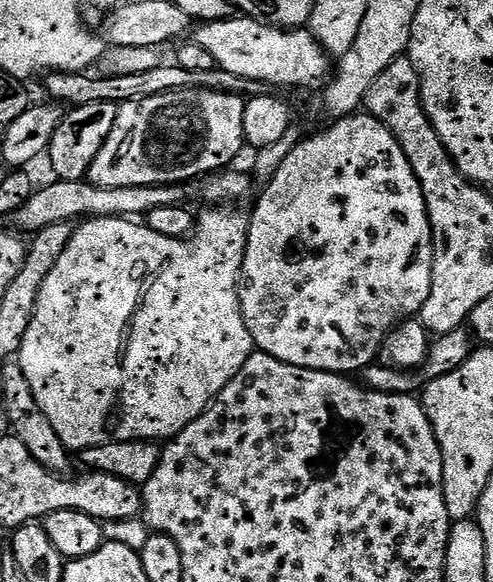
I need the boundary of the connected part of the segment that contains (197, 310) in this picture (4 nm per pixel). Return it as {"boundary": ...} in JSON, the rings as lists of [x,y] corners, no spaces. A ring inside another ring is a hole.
{"boundary":[[[227,204],[207,208],[203,215],[198,215],[194,230],[186,238],[161,236],[161,232],[153,232],[153,228],[140,223],[138,226],[135,222],[138,221],[131,218],[92,218],[75,226],[75,235],[69,240],[69,248],[65,248],[65,252],[61,252],[61,260],[53,264],[53,272],[45,276],[33,324],[29,324],[29,332],[25,332],[25,340],[17,355],[18,365],[25,372],[25,380],[29,380],[29,388],[33,388],[37,404],[41,404],[41,412],[49,416],[49,424],[53,424],[57,436],[61,436],[63,443],[72,452],[82,452],[117,440],[150,442],[159,438],[174,438],[207,411],[207,407],[227,387],[229,380],[241,372],[245,360],[249,360],[255,350],[255,342],[249,336],[249,328],[245,328],[239,303],[243,261],[247,251],[248,215]]]}

